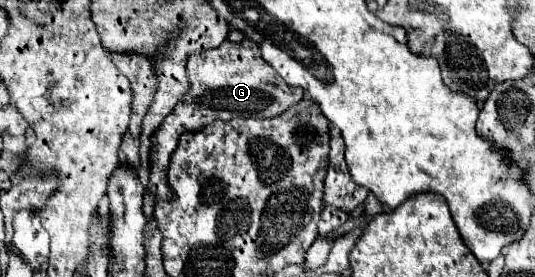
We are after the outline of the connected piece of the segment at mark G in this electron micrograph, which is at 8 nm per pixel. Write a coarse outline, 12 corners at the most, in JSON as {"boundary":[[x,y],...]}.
{"boundary":[[226,40],[190,54],[190,92],[152,144],[144,214],[170,198],[182,132],[274,118],[302,100],[258,54]]}

